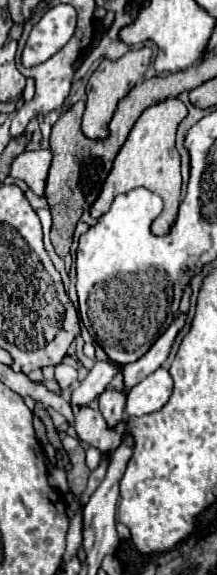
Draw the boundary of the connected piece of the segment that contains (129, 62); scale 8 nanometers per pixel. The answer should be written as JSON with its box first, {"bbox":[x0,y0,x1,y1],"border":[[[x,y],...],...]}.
{"bbox":[82,48,152,140],"border":[[[140,48],[140,50],[130,50],[126,52],[122,58],[118,60],[102,60],[100,66],[94,70],[94,74],[88,80],[88,102],[86,102],[86,112],[82,118],[82,132],[96,140],[96,138],[106,138],[110,134],[108,124],[116,112],[118,102],[134,88],[134,84],[144,76],[144,72],[150,66],[150,58],[152,58],[152,50],[150,48]]]}

